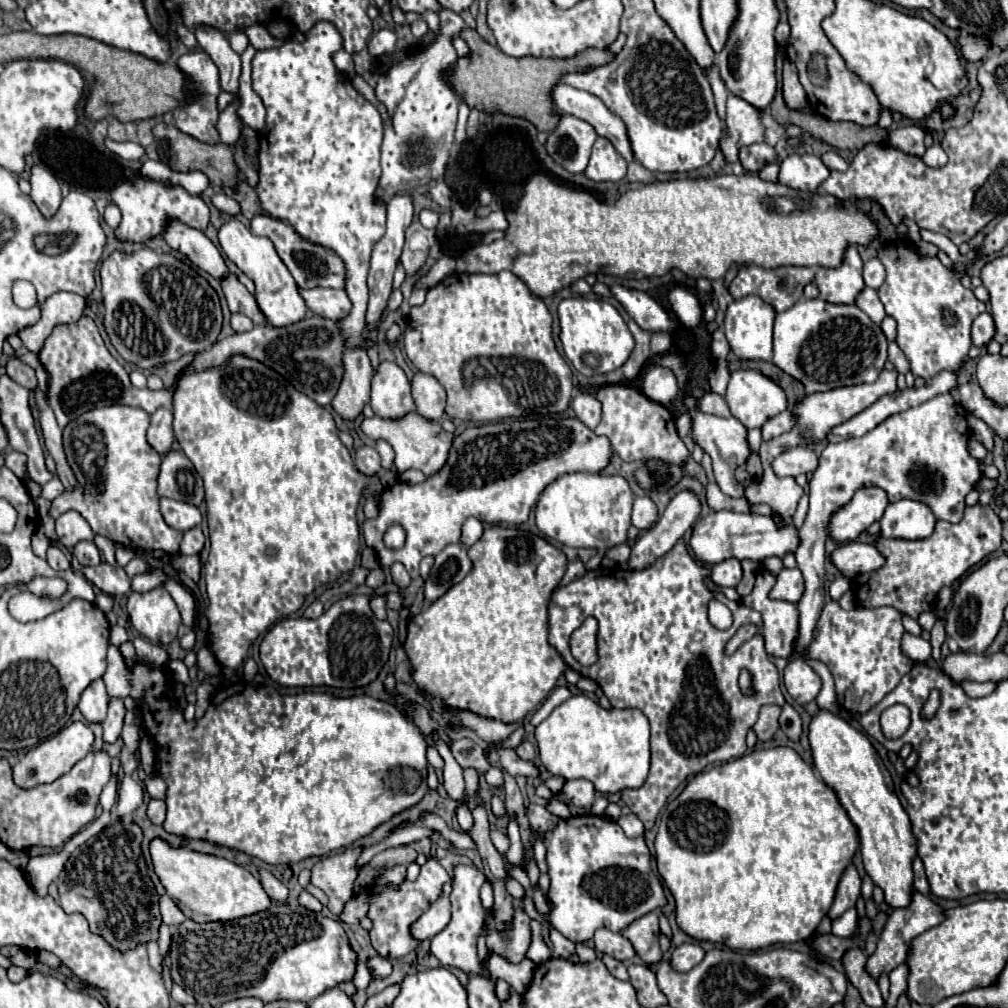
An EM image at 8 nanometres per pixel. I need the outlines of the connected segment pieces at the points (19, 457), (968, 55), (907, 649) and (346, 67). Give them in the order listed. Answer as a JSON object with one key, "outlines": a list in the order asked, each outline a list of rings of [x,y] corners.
{"outlines":[[[[10,450],[4,464],[6,464],[20,480],[28,478],[28,458],[26,458],[26,454],[16,452],[16,450]]],[[[960,34],[960,56],[968,62],[974,62],[974,60],[980,60],[984,58],[988,52],[988,42],[980,40],[980,38],[972,38],[968,34]]],[[[906,632],[902,638],[902,654],[906,654],[910,660],[916,660],[916,662],[928,660],[930,658],[930,644],[924,642],[922,638],[916,638]]],[[[338,50],[338,52],[334,52],[334,56],[332,56],[332,60],[334,60],[334,64],[336,64],[336,68],[342,72],[342,74],[346,74],[348,78],[354,78],[354,64],[352,64],[352,56],[348,54],[348,52],[344,52],[344,50]]]]}

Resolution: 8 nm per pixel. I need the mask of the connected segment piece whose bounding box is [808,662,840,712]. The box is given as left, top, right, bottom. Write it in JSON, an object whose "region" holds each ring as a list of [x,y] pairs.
{"region":[[[808,662],[816,672],[818,676],[822,678],[822,690],[820,694],[816,696],[816,702],[822,710],[828,710],[828,712],[838,712],[838,704],[836,704],[836,694],[834,694],[834,678],[830,674],[830,670],[822,664],[822,662]]]}

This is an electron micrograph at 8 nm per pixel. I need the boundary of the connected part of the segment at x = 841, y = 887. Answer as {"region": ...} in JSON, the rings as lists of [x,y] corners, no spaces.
{"region":[[[850,864],[846,870],[844,870],[844,874],[842,874],[842,878],[840,878],[840,882],[838,882],[838,888],[836,888],[836,898],[834,898],[834,902],[832,902],[832,908],[830,908],[830,912],[828,912],[828,916],[834,920],[834,918],[838,918],[842,912],[846,912],[848,908],[852,908],[854,904],[856,904],[856,900],[858,900],[858,896],[860,896],[860,874],[858,874],[858,870],[856,870],[856,866],[854,864]]]}

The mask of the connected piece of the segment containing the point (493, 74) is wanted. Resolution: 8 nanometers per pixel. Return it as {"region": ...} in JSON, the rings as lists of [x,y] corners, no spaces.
{"region":[[[470,28],[464,30],[464,42],[470,46],[472,56],[460,56],[458,64],[446,72],[448,86],[458,94],[458,98],[464,98],[470,108],[478,108],[486,114],[502,112],[506,116],[524,118],[532,122],[538,132],[552,130],[554,108],[550,102],[550,90],[564,72],[586,72],[592,66],[600,66],[614,58],[612,52],[598,48],[588,48],[572,58],[514,58],[482,40],[480,34]]]}

